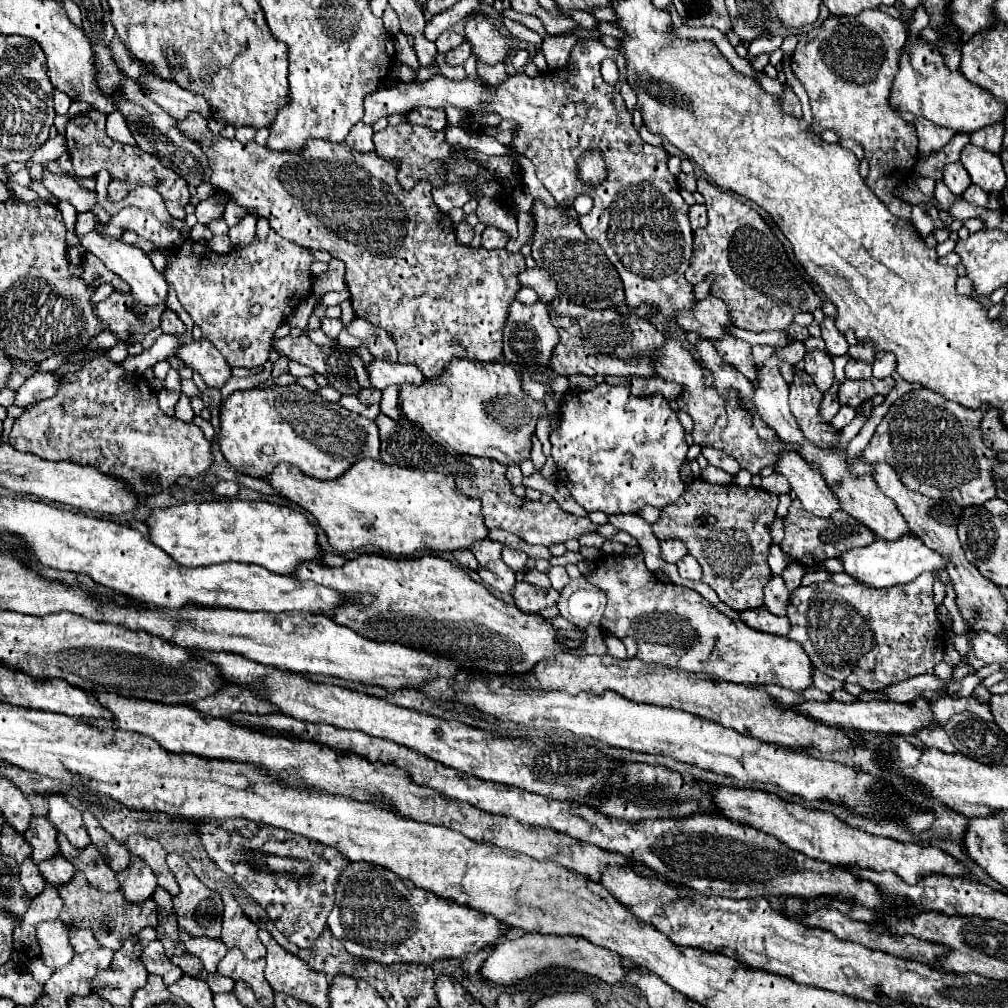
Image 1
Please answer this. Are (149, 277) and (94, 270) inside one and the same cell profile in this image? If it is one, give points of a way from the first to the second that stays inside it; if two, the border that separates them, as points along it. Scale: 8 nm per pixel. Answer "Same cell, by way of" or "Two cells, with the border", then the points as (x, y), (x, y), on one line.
Two cells, with the border (87, 252), (96, 255), (110, 271), (121, 277), (130, 286), (130, 292)

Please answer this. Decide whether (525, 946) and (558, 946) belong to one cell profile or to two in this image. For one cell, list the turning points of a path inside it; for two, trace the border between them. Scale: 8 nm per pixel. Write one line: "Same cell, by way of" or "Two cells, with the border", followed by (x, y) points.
Same cell, by way of (542, 946)

